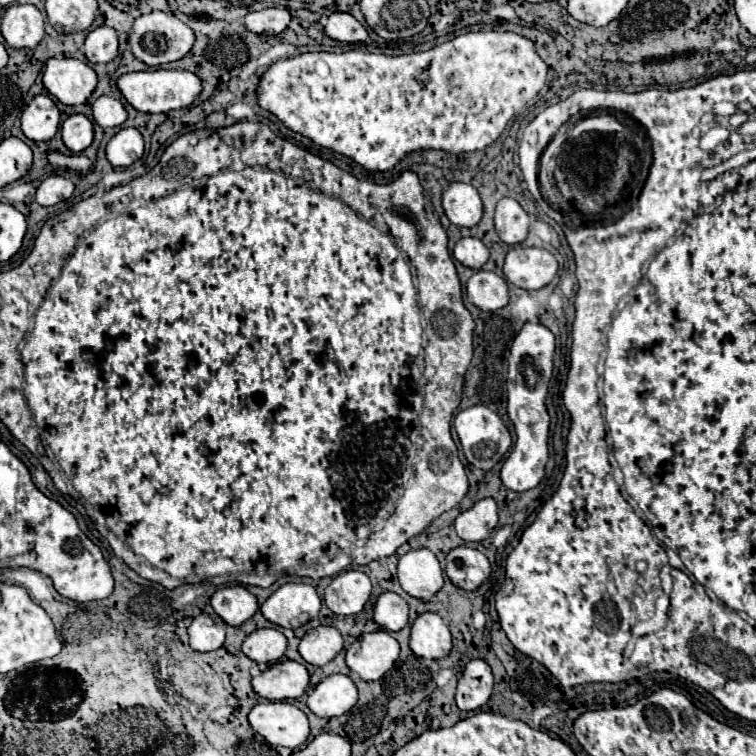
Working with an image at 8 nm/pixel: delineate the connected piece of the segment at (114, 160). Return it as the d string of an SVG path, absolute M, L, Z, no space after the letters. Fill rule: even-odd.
M120 129L106 143L106 157L114 167L128 167L144 155L144 139L138 129Z

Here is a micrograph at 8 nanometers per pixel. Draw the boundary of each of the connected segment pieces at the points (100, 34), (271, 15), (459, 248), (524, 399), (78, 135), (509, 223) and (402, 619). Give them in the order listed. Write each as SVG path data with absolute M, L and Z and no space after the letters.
M96 27L86 35L82 51L90 63L108 63L118 55L118 35L112 27Z
M262 9L262 11L252 11L244 17L246 29L258 35L278 35L282 33L290 23L290 13L286 9Z
M464 237L464 239L460 239L460 241L456 243L456 247L454 247L454 257L456 257L462 265L478 271L478 269L482 269L482 265L488 261L490 251L488 251L488 247L486 247L480 239L476 239L476 237Z
M526 323L516 335L510 359L508 359L508 417L514 423L516 445L508 455L500 477L502 483L512 491L534 489L542 477L548 461L548 433L550 433L550 415L544 405L548 395L548 383L552 377L552 359L554 359L554 335L542 323Z
M70 115L66 121L62 121L62 143L72 153L82 153L94 139L94 127L92 121L86 115Z
M504 197L496 205L496 233L508 245L524 243L528 235L530 219L516 199Z
M382 593L374 607L374 621L386 631L400 631L408 623L408 603L398 593Z

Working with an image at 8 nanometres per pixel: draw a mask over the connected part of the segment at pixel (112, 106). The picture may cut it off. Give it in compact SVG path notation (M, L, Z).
M102 95L92 103L92 117L102 129L120 127L126 121L126 111L118 99L110 95Z

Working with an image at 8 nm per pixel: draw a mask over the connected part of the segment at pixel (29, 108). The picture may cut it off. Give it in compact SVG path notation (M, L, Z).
M36 95L22 111L20 125L28 139L48 141L58 131L60 111L48 95Z

